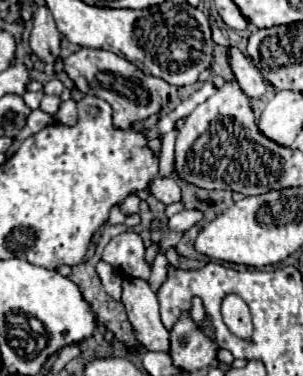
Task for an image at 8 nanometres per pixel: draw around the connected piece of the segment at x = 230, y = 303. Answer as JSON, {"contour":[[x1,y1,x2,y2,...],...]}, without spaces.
{"contour":[[229,294,229,296,223,300,221,312,223,312,223,322,227,324,227,328,229,328,235,336,239,336,239,338,243,338,243,340,251,340,251,334,253,334,251,314,249,314,247,304,245,304,237,294]]}

